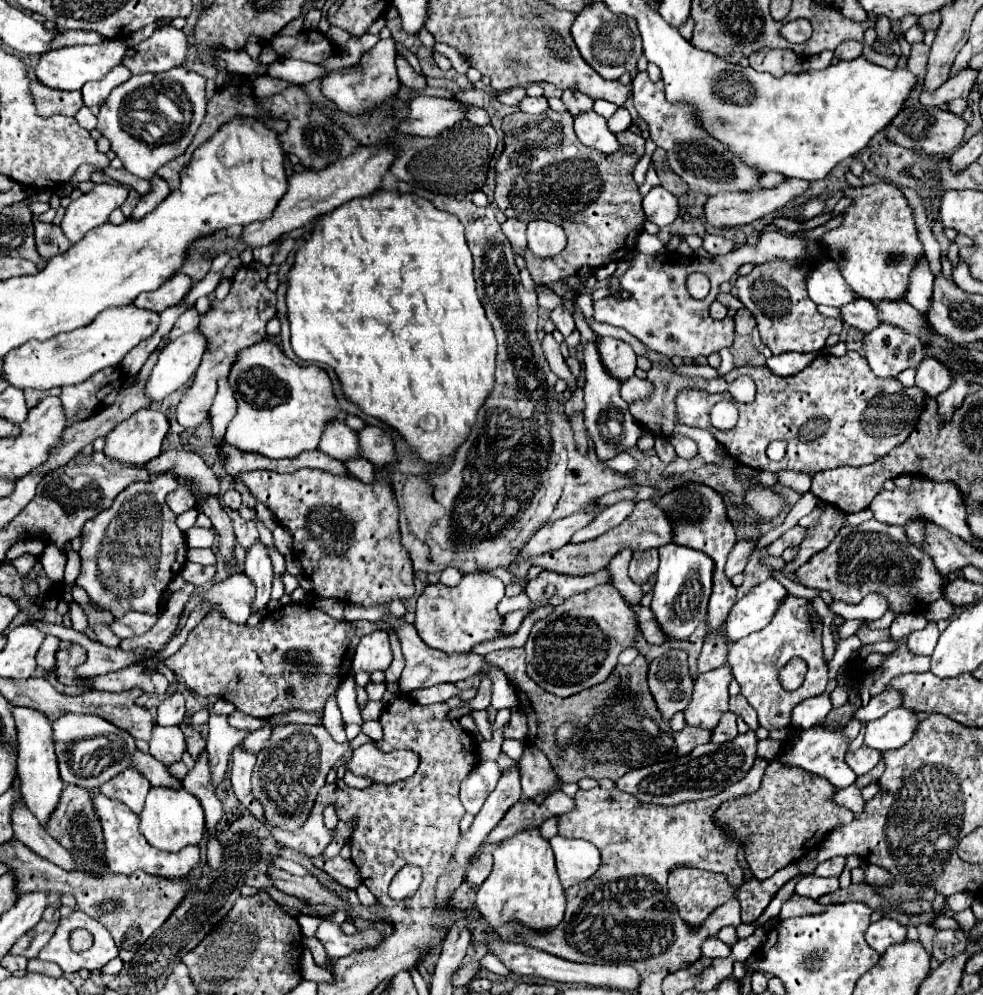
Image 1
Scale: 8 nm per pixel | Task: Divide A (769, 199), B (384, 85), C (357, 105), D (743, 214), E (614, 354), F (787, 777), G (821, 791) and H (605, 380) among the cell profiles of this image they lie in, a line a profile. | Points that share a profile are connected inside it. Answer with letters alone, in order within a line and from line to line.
A D
B C
E
F G
H

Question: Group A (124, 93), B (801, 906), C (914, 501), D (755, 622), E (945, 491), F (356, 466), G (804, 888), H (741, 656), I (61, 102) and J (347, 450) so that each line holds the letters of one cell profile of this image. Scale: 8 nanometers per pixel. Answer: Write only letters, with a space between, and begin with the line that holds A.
A
B
C E
D
F
G
H
I
J

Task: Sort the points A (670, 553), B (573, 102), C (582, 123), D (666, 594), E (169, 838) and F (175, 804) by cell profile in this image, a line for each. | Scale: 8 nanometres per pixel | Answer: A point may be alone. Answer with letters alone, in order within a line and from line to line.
A D
B
C
E F

